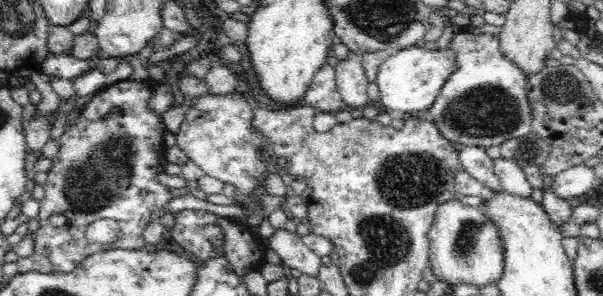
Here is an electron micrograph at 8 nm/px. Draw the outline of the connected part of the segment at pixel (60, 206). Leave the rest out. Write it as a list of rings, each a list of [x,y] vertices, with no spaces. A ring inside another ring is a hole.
[[[121,81],[99,91],[89,100],[79,114],[79,118],[65,129],[60,139],[60,149],[52,158],[51,168],[46,172],[44,182],[44,198],[40,202],[38,218],[39,229],[33,234],[34,252],[49,258],[55,273],[69,273],[83,262],[84,258],[93,254],[93,244],[85,236],[87,226],[93,220],[107,218],[121,224],[119,236],[111,242],[111,248],[122,247],[123,250],[143,250],[145,240],[143,230],[149,222],[151,212],[166,205],[174,197],[169,187],[157,181],[157,174],[163,172],[166,163],[163,152],[165,122],[159,113],[149,109],[149,98],[155,86],[144,81]],[[66,209],[75,214],[75,220],[69,228],[57,230],[48,224],[52,214],[61,213]]]

